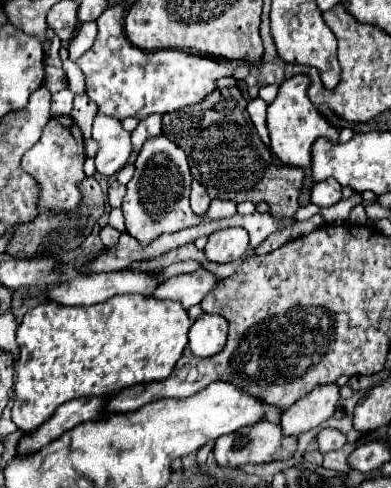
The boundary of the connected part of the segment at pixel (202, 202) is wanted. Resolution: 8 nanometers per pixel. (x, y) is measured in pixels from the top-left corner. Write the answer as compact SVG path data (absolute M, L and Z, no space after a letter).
M194 180L194 182L192 182L192 192L190 192L190 206L192 206L194 214L204 216L206 210L208 210L208 204L210 204L210 198L208 198L206 190L202 188L202 184L198 184L198 182Z

